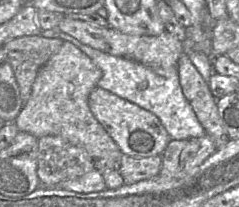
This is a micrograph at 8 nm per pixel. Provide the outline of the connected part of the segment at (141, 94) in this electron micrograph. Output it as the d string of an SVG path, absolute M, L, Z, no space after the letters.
M58 26L48 30L41 30L40 35L45 38L60 38L79 48L102 72L97 86L156 115L171 140L196 138L206 134L192 106L182 92L177 73L172 74L170 77L159 76L143 64L127 58L114 56L82 44L74 37L62 32Z

